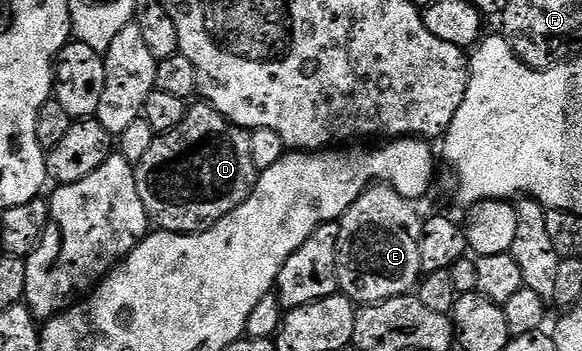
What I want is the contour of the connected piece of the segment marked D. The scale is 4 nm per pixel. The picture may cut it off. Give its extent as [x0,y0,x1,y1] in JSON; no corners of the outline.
[136,103,259,233]

